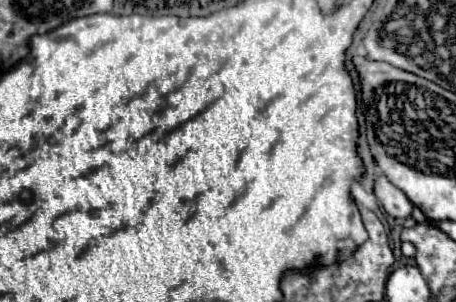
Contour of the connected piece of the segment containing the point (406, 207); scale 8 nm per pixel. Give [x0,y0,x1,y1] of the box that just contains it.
[375,175,413,219]

